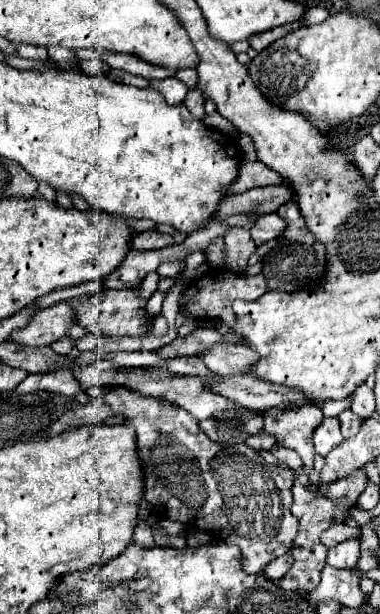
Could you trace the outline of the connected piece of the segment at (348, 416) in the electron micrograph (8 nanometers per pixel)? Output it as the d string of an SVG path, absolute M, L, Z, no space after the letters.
M350 408L344 410L338 418L340 418L340 424L342 424L342 436L354 436L354 434L360 430L362 418L356 416Z

